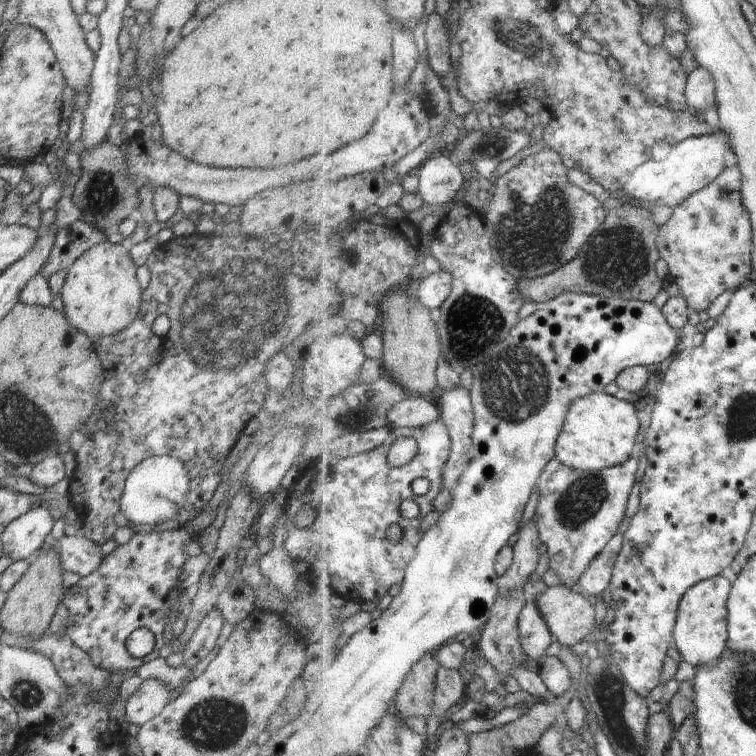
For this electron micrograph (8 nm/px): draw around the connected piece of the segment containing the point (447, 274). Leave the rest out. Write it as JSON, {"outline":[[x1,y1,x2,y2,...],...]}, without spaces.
{"outline":[[440,271,422,280,416,297,424,302,430,310,436,312,450,298,454,290,454,274,450,271]]}

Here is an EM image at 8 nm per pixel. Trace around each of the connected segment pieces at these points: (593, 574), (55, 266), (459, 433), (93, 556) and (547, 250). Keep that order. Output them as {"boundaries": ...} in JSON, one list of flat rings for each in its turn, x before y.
{"boundaries":[[[619,534,611,544,603,551,603,554,593,563,587,574,579,581,579,586,595,599,611,588,614,570,625,544,624,534]],[[82,219,58,230,51,255,37,274,47,279,55,272,66,270,84,252,104,242,107,236,106,232,102,232,98,226,94,228,94,224,84,222]],[[461,384,452,390,444,390,439,403,441,408,441,418,448,428,452,438,452,451,447,467,444,470,443,490,456,488,461,475,473,459,473,429,475,428,474,406,471,398,471,390,464,388]],[[62,534,59,539,49,536,46,542,59,553,64,571,78,573,81,578,92,575,103,562,101,546,81,535]],[[550,147,525,158,514,169,498,178,494,199,487,208,485,219,494,260,519,280,540,278,571,263,608,219,607,206,603,200,573,184,569,178,569,169,562,162,562,155]]]}

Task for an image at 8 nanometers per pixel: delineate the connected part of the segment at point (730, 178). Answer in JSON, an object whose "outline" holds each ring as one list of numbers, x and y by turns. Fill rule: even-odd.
{"outline":[[733,161,715,182,700,190,684,204,676,207,670,220,661,226,658,245,662,258,669,264,670,272,666,281,676,283,682,296,689,302,691,310,708,310,724,292,735,292,754,277,753,254,755,233,751,213,743,200,743,175,738,163]]}

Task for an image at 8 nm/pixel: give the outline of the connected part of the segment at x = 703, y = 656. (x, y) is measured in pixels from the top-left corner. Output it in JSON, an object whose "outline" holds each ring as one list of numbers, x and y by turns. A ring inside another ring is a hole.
{"outline":[[724,576,704,580,683,598,679,622,675,629,675,643,682,658,694,667,716,665,731,640,729,632,729,600,734,583]]}

